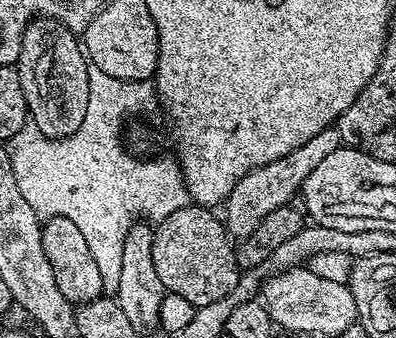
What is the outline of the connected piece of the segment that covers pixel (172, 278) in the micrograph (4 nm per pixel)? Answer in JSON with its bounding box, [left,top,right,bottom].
[153,203,241,307]

